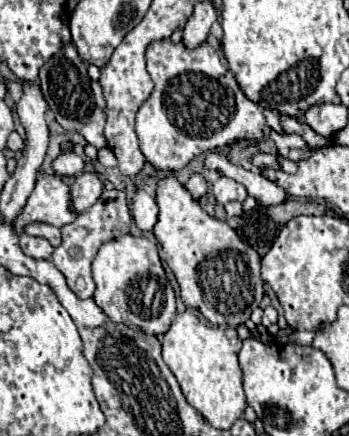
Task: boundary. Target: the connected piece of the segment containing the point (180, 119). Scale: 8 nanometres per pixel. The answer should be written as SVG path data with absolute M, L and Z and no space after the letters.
M160 40L150 44L150 48L146 50L146 62L148 62L148 72L156 86L150 98L138 110L136 134L140 140L142 154L156 170L174 174L186 168L188 162L196 158L200 152L222 148L236 140L248 140L248 138L262 140L266 126L266 120L262 116L262 106L246 98L234 74L228 68L224 68L220 56L206 42L194 50L188 50L182 42L172 44L170 40Z

